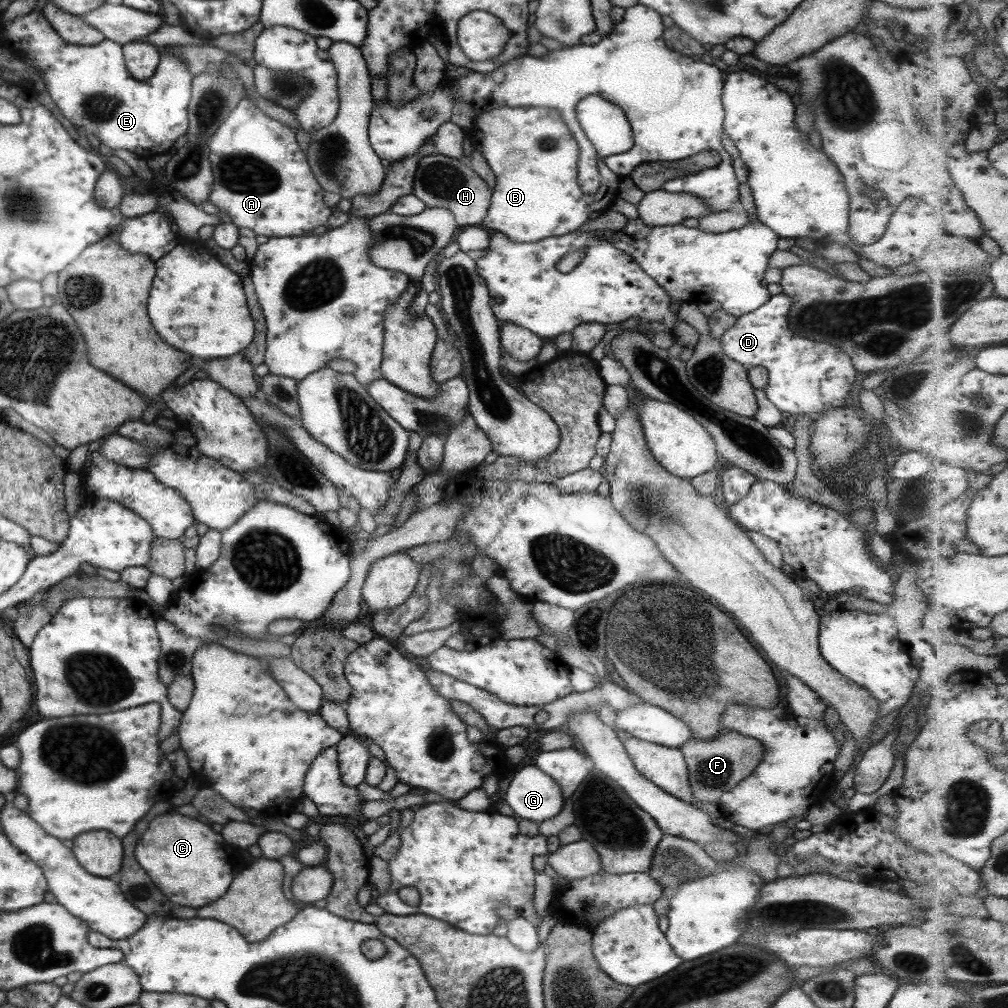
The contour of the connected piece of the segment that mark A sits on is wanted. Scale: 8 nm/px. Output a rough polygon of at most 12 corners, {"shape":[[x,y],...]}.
{"shape":[[241,99],[208,140],[207,200],[301,236],[331,210],[294,132]]}

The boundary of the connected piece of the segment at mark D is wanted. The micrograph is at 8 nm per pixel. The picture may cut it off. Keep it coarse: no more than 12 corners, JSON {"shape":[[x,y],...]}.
{"shape":[[782,292],[736,318],[726,358],[789,416],[843,407],[849,358],[788,328]]}

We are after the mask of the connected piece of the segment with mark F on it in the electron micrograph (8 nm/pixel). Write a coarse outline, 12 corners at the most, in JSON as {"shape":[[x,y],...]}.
{"shape":[[735,732],[678,749],[693,806],[718,803],[763,756]]}

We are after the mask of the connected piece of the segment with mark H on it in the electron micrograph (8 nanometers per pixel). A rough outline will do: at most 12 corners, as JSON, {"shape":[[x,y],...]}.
{"shape":[[418,160],[411,193],[449,210],[459,229],[481,226],[491,198],[465,161]]}

